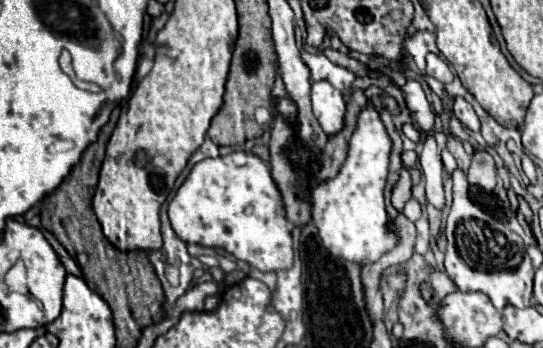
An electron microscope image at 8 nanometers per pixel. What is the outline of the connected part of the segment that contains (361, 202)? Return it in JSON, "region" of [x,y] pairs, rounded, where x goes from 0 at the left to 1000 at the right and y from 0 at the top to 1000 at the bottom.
{"region":[[[691,247],[672,259],[672,270],[680,282],[680,305],[661,328],[661,362],[643,408],[639,466],[624,489],[621,511],[599,517],[591,534],[565,546],[576,644],[587,661],[595,707],[621,741],[665,753],[665,759],[698,747],[731,695],[727,667],[709,649],[713,609],[705,580],[705,534],[713,511],[720,402],[713,397],[713,379],[705,351],[698,345],[698,328],[691,328],[691,305],[694,310],[709,305],[716,328],[731,328],[735,305],[724,282],[702,282],[705,264]]]}

